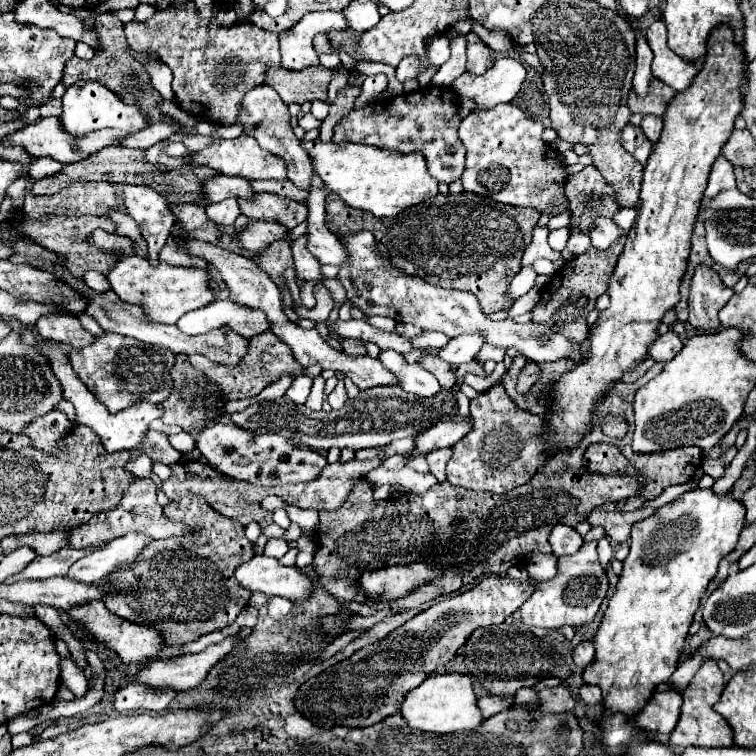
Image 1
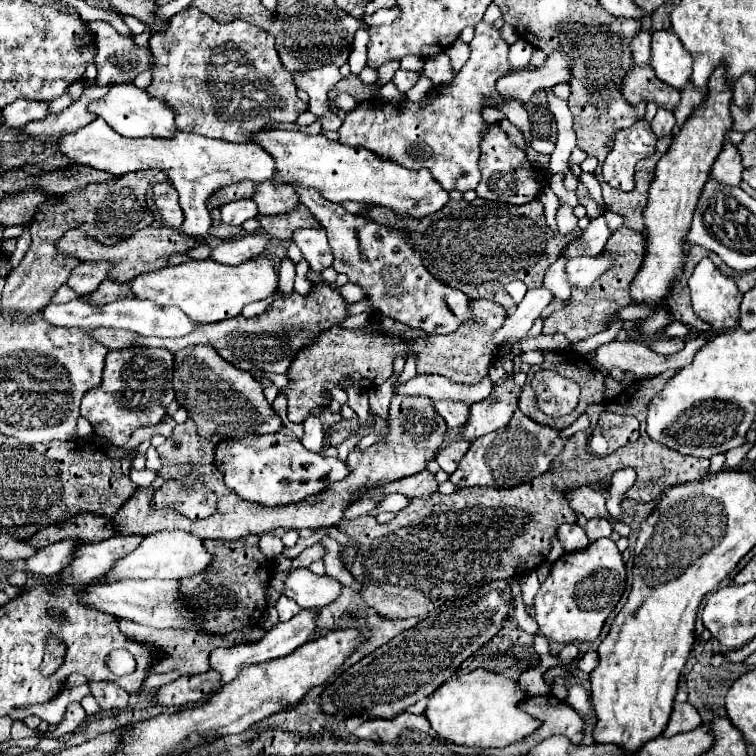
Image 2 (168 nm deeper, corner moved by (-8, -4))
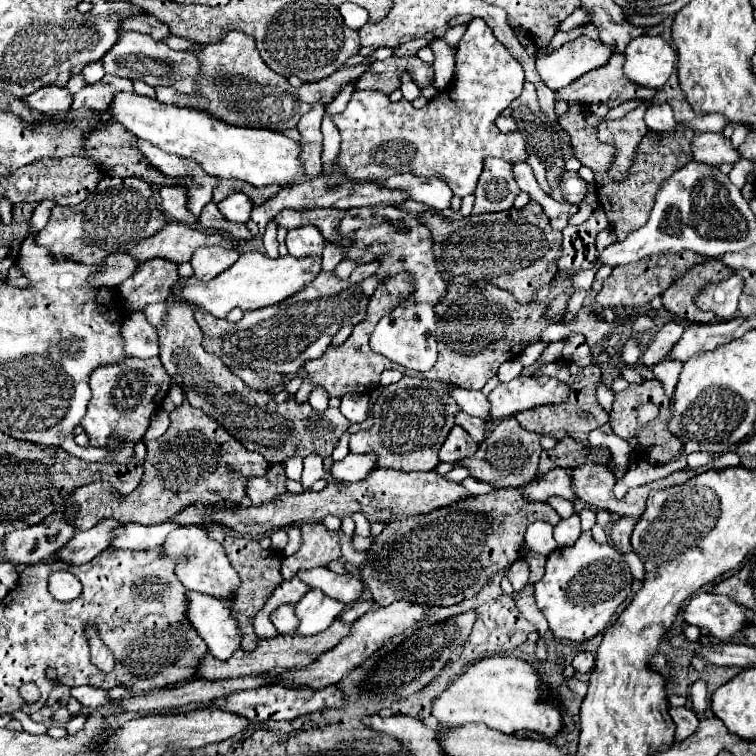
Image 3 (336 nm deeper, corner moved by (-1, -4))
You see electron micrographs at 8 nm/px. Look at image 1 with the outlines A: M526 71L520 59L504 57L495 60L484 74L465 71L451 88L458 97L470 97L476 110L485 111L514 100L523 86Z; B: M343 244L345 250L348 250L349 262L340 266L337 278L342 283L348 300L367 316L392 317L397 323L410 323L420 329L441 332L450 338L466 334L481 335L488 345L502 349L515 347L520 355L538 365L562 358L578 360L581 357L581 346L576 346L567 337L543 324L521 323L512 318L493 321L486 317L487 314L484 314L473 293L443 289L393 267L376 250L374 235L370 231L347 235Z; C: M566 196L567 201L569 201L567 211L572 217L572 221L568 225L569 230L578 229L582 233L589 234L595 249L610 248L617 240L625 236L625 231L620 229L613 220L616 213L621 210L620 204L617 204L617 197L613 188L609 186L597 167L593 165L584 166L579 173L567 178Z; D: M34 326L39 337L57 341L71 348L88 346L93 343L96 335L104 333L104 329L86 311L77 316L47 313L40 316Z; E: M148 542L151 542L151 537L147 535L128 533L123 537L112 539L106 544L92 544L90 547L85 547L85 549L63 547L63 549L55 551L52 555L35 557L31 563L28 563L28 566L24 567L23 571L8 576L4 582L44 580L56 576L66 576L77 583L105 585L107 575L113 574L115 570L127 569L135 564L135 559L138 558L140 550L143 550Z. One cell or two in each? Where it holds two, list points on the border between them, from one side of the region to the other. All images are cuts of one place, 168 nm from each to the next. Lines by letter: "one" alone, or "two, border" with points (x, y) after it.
A: one
B: one
C: two, border (612, 218), (600, 215), (593, 222), (589, 233)
D: two, border (77, 315), (79, 322), (94, 337)
E: two, border (100, 545), (80, 558), (67, 571), (66, 575)

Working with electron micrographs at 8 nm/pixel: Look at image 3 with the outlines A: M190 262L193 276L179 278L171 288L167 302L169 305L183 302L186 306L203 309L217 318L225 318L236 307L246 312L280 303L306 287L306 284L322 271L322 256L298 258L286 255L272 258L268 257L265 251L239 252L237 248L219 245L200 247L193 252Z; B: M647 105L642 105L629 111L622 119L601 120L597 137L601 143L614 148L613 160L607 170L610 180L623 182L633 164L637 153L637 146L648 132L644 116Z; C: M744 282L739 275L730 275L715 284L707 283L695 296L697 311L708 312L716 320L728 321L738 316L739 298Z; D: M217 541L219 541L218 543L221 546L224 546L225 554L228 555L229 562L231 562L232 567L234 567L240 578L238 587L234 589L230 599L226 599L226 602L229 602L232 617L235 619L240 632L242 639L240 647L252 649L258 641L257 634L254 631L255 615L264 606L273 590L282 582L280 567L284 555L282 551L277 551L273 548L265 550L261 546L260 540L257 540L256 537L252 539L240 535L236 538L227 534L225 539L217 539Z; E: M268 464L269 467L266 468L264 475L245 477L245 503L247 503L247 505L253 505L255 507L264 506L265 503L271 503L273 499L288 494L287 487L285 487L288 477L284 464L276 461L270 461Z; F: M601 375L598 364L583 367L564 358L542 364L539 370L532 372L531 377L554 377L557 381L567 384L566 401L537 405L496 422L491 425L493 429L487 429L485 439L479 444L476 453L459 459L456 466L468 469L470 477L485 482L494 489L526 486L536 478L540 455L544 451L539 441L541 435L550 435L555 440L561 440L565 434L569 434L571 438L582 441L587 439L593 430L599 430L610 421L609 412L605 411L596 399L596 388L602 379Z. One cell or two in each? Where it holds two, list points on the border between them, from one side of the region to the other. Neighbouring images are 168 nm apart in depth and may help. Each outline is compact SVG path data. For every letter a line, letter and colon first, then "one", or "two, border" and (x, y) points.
A: two, border (240, 252), (234, 263), (212, 278), (201, 279), (194, 275)
B: one
C: one
D: one
E: one
F: two, border (514, 416), (523, 427), (540, 435)

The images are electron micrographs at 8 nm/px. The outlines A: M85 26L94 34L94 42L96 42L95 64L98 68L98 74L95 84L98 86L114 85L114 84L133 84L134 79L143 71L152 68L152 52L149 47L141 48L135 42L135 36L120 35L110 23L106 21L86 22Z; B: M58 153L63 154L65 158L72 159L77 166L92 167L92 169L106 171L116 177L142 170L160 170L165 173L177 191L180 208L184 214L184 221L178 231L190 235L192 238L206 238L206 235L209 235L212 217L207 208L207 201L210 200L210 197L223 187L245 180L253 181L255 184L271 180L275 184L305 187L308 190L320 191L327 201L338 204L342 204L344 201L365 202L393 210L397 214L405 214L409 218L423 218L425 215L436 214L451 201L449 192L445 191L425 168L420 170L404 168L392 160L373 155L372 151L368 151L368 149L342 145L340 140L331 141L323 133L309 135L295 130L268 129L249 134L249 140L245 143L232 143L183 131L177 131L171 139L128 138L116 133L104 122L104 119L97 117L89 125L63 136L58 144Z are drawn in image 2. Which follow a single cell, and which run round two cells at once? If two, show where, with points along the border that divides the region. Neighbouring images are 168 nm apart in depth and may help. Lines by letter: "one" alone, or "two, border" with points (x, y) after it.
A: one
B: two, border (249, 141), (253, 141), (263, 148), (273, 158), (275, 175), (271, 180)

